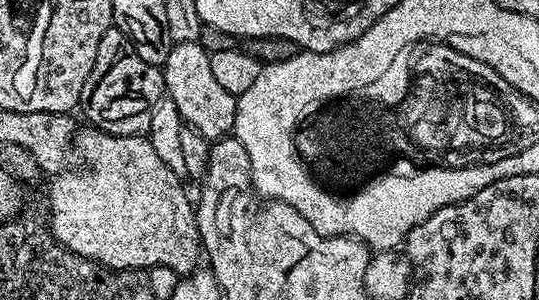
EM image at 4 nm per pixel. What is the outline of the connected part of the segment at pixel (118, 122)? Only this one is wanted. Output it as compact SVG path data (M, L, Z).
M108 28L106 34L102 34L102 42L98 42L94 70L90 70L80 95L79 107L84 108L84 116L89 120L87 123L92 126L111 126L117 136L147 133L150 112L165 96L163 71L157 65L138 58L138 50L120 28Z

